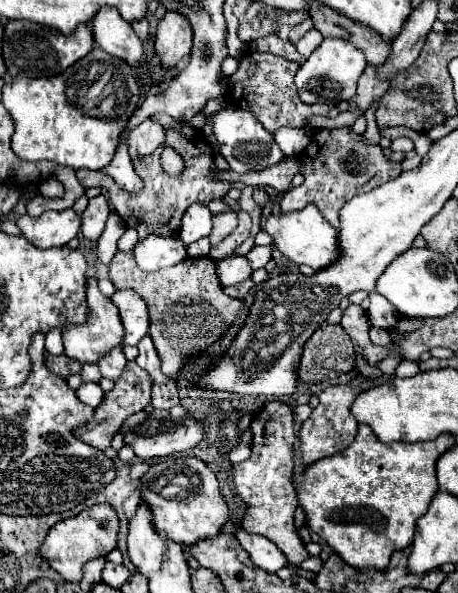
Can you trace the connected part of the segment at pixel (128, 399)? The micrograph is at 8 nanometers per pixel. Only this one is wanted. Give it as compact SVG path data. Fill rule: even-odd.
M127 361L121 377L115 381L115 387L105 393L101 405L95 409L93 419L89 419L85 425L77 427L77 429L73 431L73 435L75 435L77 439L81 439L81 441L85 441L85 443L89 443L89 445L93 445L93 447L97 447L97 449L101 449L101 451L107 449L107 447L111 445L111 439L113 439L115 431L117 431L117 429L121 427L121 423L125 421L125 417L127 417L129 413L137 413L137 411L145 409L145 407L151 403L151 389L153 389L153 379L151 379L151 375L149 375L145 369L141 369L135 361Z

